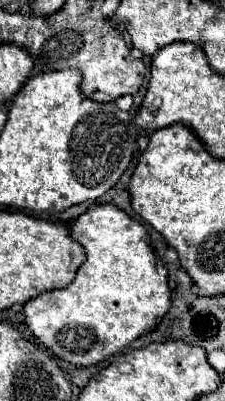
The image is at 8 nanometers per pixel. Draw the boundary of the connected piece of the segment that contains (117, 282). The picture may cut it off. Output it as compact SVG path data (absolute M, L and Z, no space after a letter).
M105 203L91 205L77 217L71 237L87 253L71 285L41 293L25 303L29 331L59 359L79 367L101 363L119 353L133 339L157 325L171 307L167 269L159 263L149 245L147 229L123 209Z

